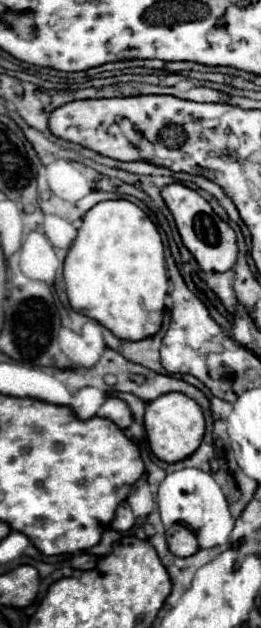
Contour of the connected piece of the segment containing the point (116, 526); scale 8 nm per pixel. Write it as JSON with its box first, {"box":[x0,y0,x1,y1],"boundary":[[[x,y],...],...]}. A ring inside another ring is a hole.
{"box":[110,502,136,532],"boundary":[[[122,502],[122,504],[116,508],[116,516],[114,516],[114,520],[110,522],[110,528],[112,528],[112,530],[118,530],[118,532],[126,532],[126,530],[130,530],[130,528],[134,526],[134,522],[136,522],[136,518],[132,516],[128,504]]]}

